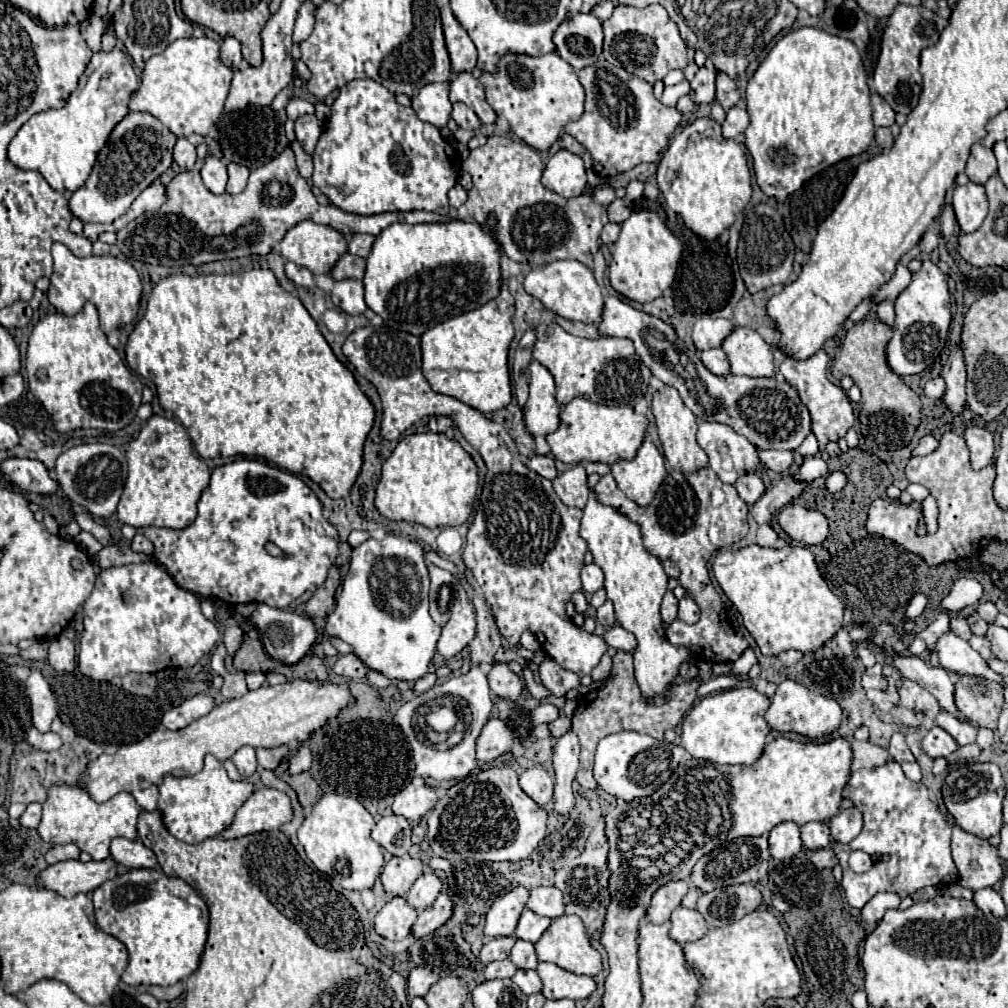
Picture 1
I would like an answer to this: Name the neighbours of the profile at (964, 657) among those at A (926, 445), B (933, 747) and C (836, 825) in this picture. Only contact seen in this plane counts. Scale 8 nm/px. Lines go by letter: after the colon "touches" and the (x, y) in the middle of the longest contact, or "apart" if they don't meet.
A: apart
B: apart
C: apart

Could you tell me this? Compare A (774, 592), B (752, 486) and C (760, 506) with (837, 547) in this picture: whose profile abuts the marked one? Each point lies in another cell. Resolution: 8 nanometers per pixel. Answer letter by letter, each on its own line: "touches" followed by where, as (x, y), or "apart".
A: touches (823, 576)
B: apart
C: touches (799, 494)

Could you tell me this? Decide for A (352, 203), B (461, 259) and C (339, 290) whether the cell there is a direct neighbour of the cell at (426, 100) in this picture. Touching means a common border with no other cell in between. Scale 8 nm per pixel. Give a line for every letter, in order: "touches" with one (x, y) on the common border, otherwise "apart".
A: touches (424, 120)
B: apart
C: apart

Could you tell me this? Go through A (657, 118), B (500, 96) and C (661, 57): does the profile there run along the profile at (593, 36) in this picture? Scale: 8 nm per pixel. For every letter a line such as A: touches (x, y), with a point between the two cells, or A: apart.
A: touches (589, 65)
B: touches (566, 61)
C: touches (603, 39)

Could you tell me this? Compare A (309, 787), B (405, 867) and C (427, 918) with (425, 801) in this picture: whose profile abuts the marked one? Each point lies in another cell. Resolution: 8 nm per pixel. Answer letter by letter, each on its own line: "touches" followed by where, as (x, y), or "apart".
A: touches (401, 789)
B: apart
C: apart

